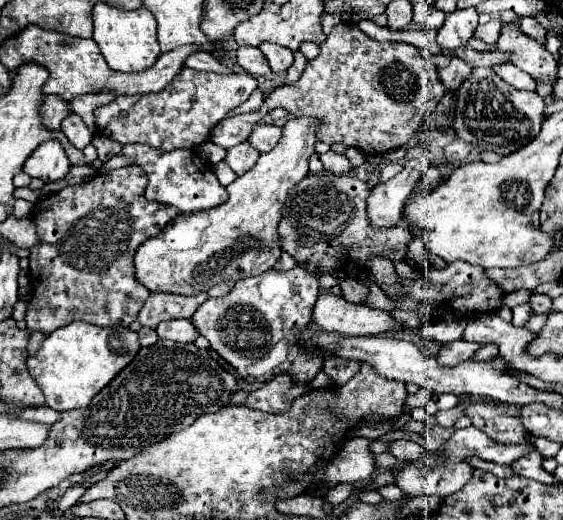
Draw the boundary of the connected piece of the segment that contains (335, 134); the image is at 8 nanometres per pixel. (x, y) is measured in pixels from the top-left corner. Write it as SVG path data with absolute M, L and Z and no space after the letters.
M342 22L328 34L326 42L320 44L320 56L306 64L306 70L296 84L276 88L272 94L268 94L268 98L264 98L260 110L256 112L220 120L210 134L210 142L228 150L230 146L244 142L254 130L252 126L256 126L270 110L284 108L288 114L296 118L312 116L320 120L320 124L316 126L316 138L320 142L326 142L326 144L340 142L344 146L354 146L368 156L384 154L392 148L404 146L412 136L416 136L416 132L424 124L424 118L436 108L442 94L444 94L444 86L442 82L438 82L438 68L432 62L424 60L418 48L402 42L372 40L356 24Z

